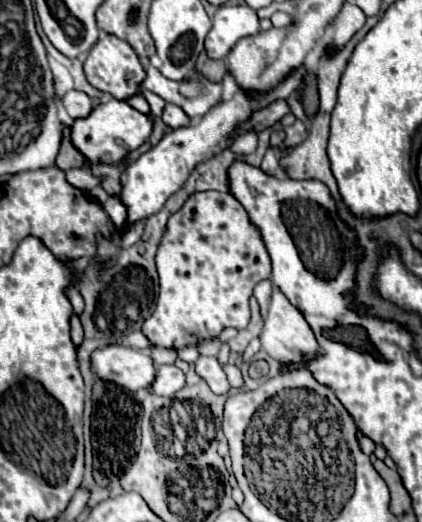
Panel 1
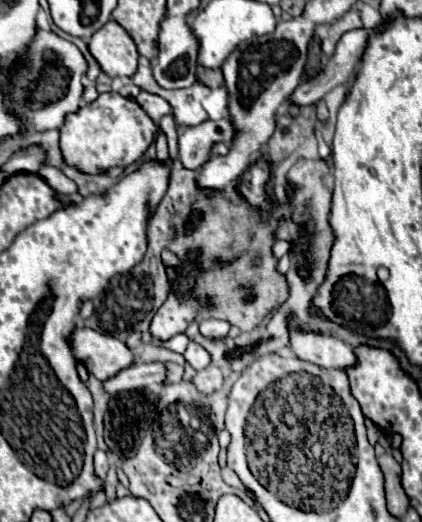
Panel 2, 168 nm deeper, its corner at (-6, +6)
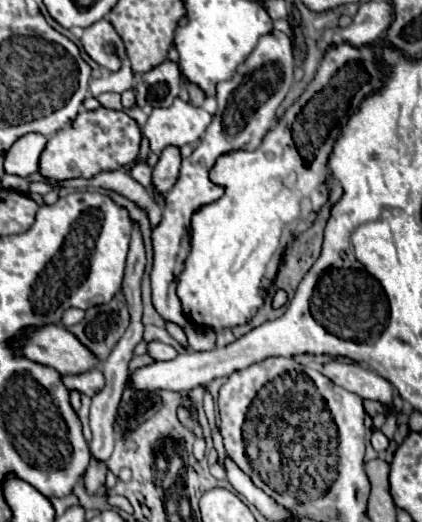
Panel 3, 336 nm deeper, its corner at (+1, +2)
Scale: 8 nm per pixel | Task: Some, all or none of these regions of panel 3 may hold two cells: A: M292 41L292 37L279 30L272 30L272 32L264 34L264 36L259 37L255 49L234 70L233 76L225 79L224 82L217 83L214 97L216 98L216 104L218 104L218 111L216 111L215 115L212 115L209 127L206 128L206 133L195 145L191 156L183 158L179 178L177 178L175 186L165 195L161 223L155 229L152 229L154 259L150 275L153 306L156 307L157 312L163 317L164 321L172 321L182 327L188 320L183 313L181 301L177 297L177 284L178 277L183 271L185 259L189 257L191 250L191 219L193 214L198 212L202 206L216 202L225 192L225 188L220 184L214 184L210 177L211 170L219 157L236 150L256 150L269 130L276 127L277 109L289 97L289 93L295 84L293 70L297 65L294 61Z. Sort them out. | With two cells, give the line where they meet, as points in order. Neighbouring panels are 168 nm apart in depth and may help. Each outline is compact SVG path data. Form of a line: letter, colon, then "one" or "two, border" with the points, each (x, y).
A: one

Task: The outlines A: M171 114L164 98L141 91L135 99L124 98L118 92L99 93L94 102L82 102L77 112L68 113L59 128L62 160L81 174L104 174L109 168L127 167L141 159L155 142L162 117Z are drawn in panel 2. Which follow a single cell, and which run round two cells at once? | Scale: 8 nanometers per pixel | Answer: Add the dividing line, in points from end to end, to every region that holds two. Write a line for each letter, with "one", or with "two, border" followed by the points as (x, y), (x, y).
A: two, border (135, 99), (143, 111), (157, 125)

